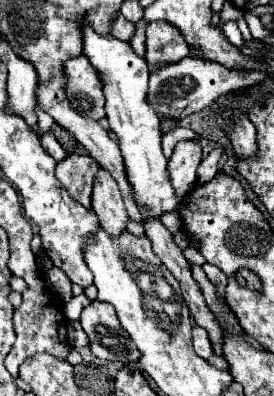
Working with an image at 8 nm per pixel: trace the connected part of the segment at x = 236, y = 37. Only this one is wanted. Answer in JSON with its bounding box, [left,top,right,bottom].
[223,20,244,47]

